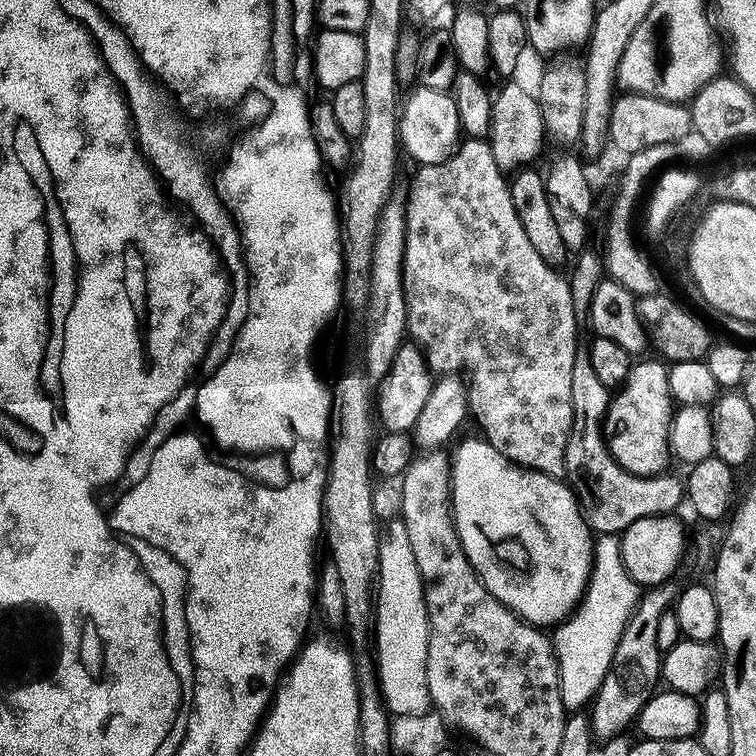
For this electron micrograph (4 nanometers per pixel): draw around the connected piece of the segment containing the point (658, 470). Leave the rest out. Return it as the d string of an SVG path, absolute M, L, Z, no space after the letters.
M659 359L647 360L631 369L628 380L613 395L604 420L604 441L612 457L630 474L663 476L669 471L668 463L674 460L670 442L674 401L670 394L668 368Z

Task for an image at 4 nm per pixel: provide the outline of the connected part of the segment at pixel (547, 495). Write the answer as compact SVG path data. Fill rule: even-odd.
M483 438L477 440L464 440L453 451L450 456L450 515L454 521L454 536L461 548L464 549L464 556L468 560L468 567L473 568L480 575L480 581L512 611L515 616L525 620L541 630L555 629L564 624L573 612L579 608L588 590L591 581L593 566L594 533L584 521L584 515L580 509L580 501L577 500L575 492L563 479L555 476L547 476L541 472L532 472L529 468L520 468L514 462L510 462L494 446L490 446Z

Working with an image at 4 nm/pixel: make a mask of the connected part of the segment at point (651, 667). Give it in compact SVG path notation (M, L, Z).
M669 582L645 591L625 633L622 634L608 677L590 708L591 735L597 741L611 742L617 739L623 733L620 731L631 720L633 723L639 717L641 710L657 695L661 687L662 653L658 646L658 626L678 599L678 588L674 585L675 583Z

